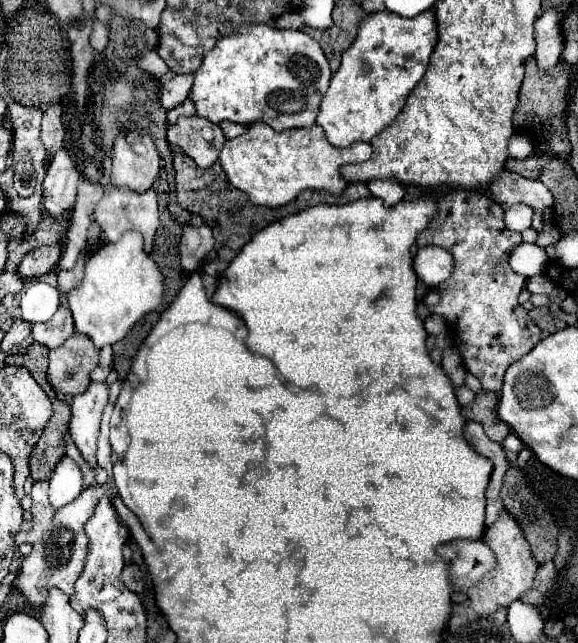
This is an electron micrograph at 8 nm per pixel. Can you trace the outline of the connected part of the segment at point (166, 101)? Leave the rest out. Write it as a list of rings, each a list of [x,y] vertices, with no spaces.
[[[178,74],[170,82],[166,82],[164,90],[162,90],[162,106],[166,110],[170,110],[170,108],[176,108],[178,104],[182,104],[192,88],[192,82],[194,82],[192,74]]]

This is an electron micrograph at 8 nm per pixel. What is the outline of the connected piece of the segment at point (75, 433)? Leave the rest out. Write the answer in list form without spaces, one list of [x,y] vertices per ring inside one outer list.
[[[92,382],[86,392],[72,398],[70,434],[82,456],[96,468],[96,440],[100,430],[100,418],[108,404],[108,382]]]

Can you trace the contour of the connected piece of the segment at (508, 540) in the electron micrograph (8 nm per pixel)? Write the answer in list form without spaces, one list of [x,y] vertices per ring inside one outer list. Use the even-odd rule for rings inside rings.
[[[506,510],[500,514],[500,520],[496,520],[496,524],[490,524],[486,528],[486,532],[482,536],[482,542],[494,552],[496,566],[494,566],[494,570],[490,570],[488,574],[484,574],[482,580],[474,588],[468,590],[468,606],[470,608],[464,608],[462,612],[464,614],[472,612],[476,616],[490,616],[498,608],[510,606],[526,590],[532,588],[538,564],[532,558],[530,544],[524,540],[524,534],[520,532],[520,526],[516,524],[516,520],[512,520],[512,516],[508,516]]]

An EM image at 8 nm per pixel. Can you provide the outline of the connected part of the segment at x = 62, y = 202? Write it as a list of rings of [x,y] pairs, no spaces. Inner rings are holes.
[[[62,148],[52,156],[46,178],[44,178],[44,206],[50,212],[50,216],[60,216],[68,210],[72,210],[76,200],[76,188],[82,180],[80,172],[76,170],[72,158]]]

